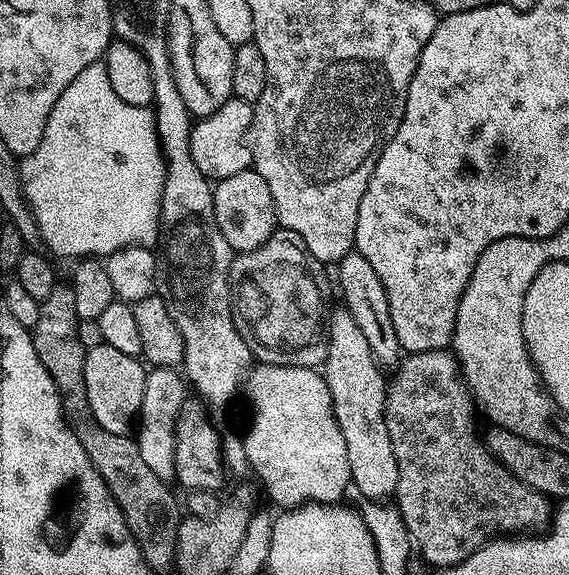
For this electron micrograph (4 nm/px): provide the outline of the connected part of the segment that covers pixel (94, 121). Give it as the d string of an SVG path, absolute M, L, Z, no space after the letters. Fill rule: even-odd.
M103 63L86 67L86 71L82 71L82 75L78 75L78 79L74 79L74 83L70 83L70 87L66 87L66 91L62 91L62 95L58 95L58 103L54 103L54 107L50 111L50 119L46 119L46 131L42 135L42 143L38 147L38 151L23 158L22 164L19 166L24 198L41 229L41 239L47 252L49 254L57 253L60 257L72 257L71 259L106 259L122 247L155 246L160 239L160 200L164 190L165 164L164 155L160 151L160 140L156 134L155 112L148 107L134 107L130 103L122 103L122 99L118 99L118 95L114 95L114 87L110 87L110 75L106 75L106 67Z

